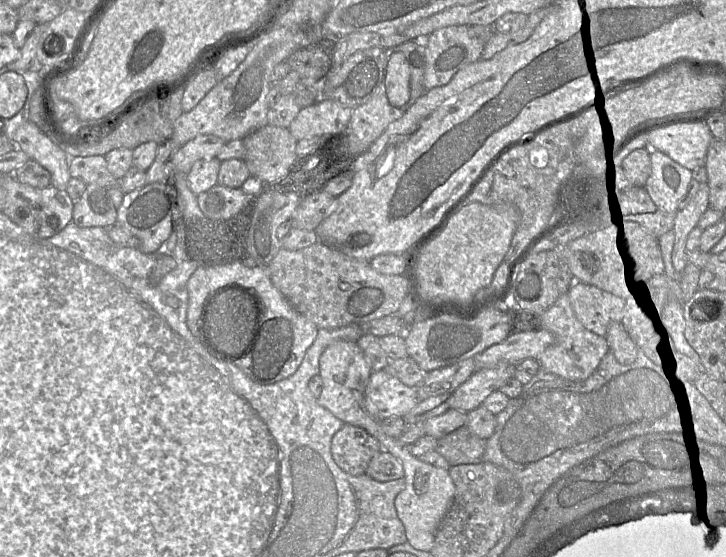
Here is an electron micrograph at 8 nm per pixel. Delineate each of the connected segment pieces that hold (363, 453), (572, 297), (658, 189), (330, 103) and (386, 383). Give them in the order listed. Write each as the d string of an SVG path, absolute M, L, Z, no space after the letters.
M345 424L331 440L331 455L344 472L358 476L365 474L372 457L382 450L379 441L365 429Z
M573 281L567 294L577 319L591 332L605 336L609 324L622 319L623 298L580 281Z
M658 151L651 154L651 164L651 175L644 187L661 210L676 214L687 196L693 173Z
M334 100L316 101L301 108L288 129L296 140L314 136L335 136L334 142L347 128L354 109Z
M384 370L372 372L366 398L368 412L379 420L404 417L419 403L415 387L406 386Z

